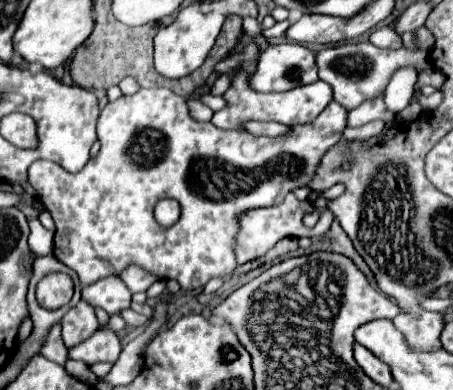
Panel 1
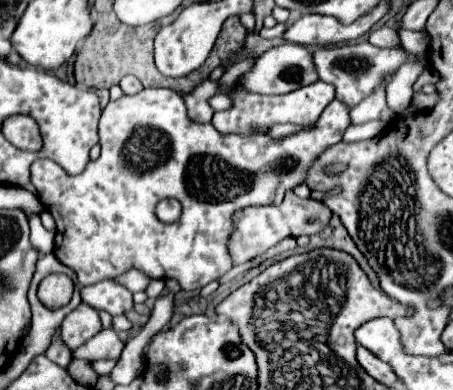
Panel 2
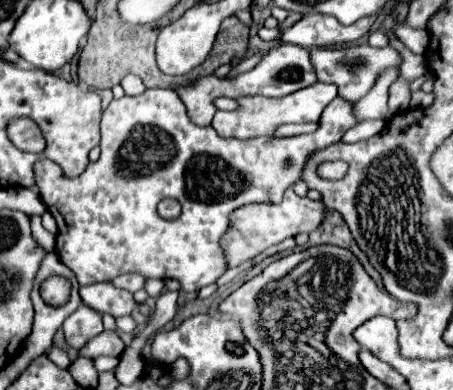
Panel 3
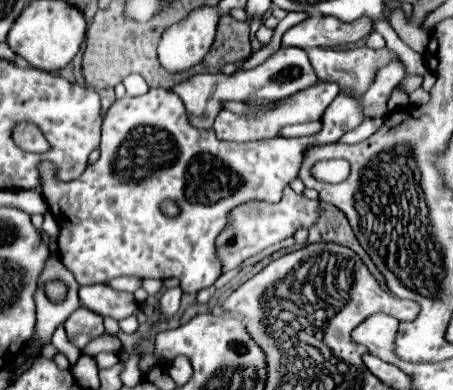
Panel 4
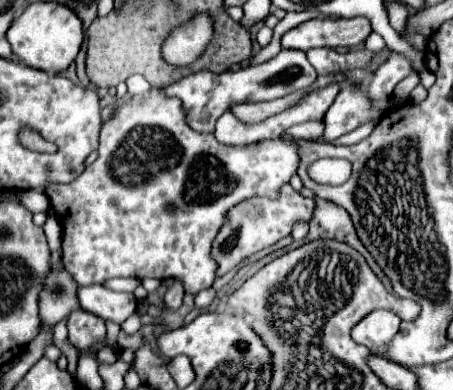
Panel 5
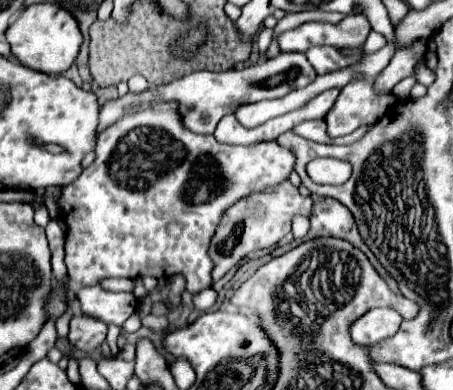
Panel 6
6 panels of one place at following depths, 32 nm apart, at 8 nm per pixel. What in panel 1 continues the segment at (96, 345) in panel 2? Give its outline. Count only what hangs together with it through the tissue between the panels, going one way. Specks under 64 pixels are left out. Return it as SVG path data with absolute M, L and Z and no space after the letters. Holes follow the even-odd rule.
M98 330L94 336L78 344L76 348L70 348L70 358L72 360L82 360L88 366L94 362L116 362L122 352L122 344L118 336L112 330Z

